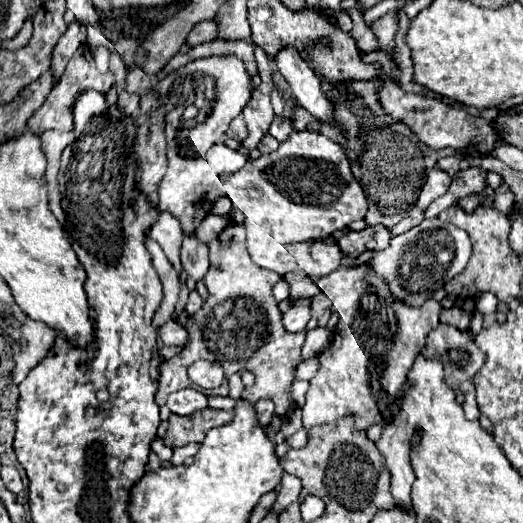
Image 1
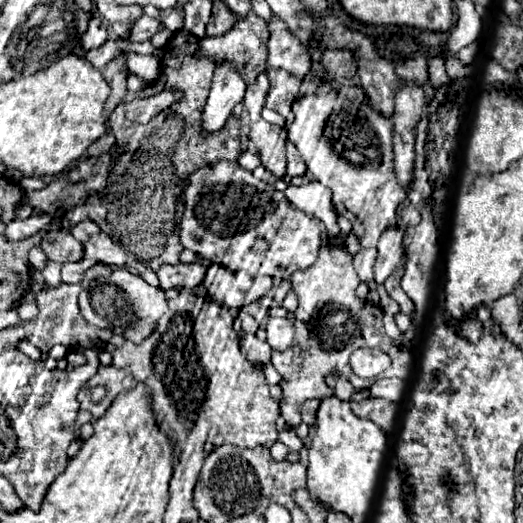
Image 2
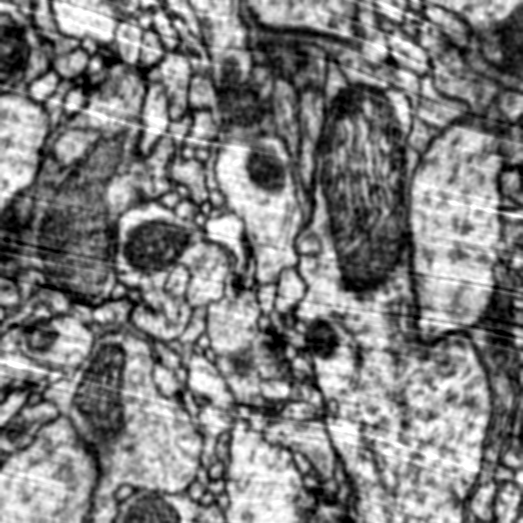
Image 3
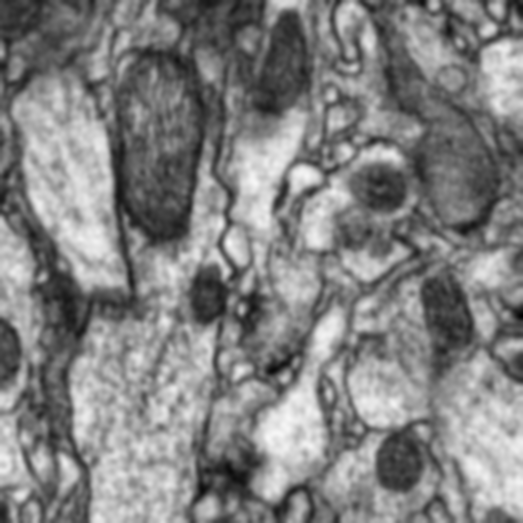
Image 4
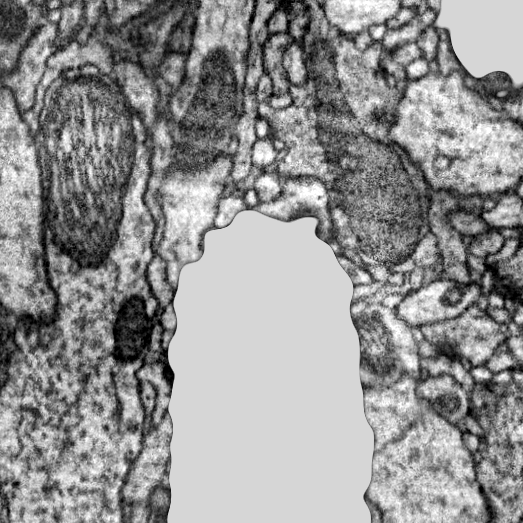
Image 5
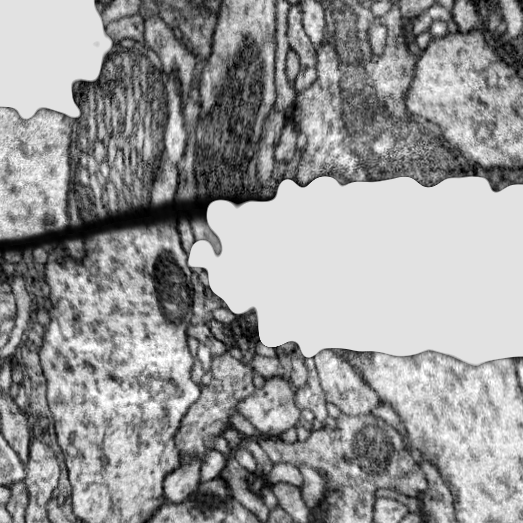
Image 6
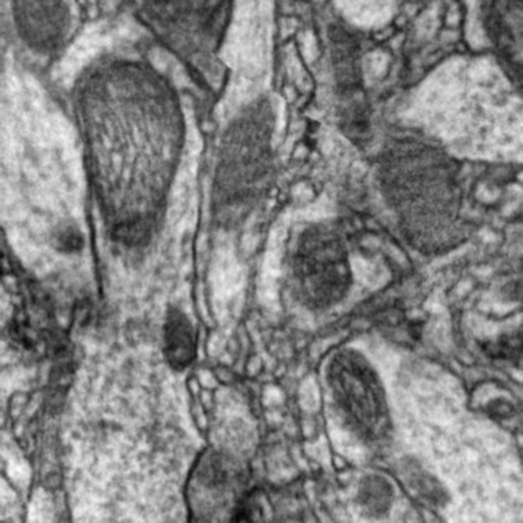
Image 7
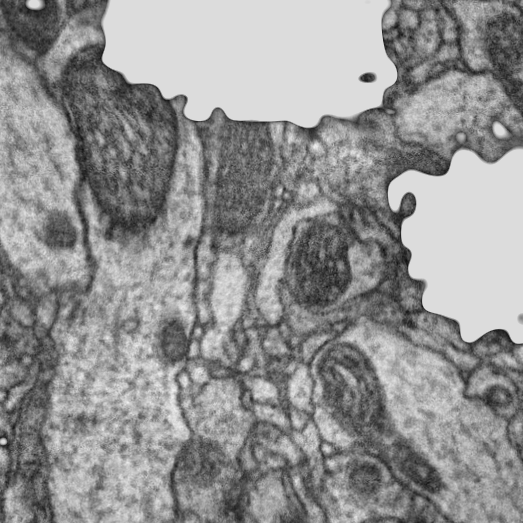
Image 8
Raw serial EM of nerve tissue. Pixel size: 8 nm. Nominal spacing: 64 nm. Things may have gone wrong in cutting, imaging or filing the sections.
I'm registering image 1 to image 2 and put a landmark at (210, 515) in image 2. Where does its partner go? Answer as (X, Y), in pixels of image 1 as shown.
(376, 510)

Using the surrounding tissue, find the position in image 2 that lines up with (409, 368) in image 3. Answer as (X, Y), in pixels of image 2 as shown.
(442, 336)

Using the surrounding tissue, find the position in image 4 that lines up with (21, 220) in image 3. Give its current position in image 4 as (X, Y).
(509, 145)

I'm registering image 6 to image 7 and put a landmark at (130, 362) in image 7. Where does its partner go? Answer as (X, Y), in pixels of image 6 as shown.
(119, 306)

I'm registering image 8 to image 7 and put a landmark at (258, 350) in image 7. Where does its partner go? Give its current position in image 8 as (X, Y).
(253, 346)

